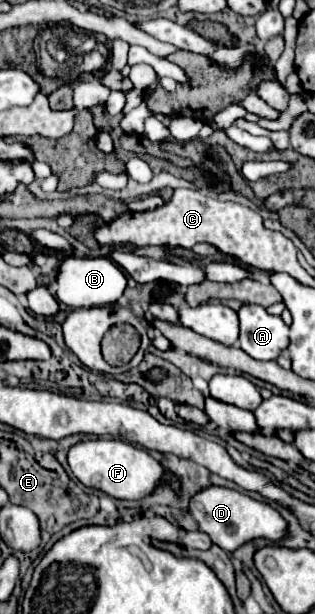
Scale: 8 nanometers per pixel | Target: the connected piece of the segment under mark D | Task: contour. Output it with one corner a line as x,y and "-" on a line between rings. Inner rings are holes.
209,487
197,493
191,499
191,515
199,523
199,529
205,531
215,545
227,549
229,553
253,539
267,539
271,543
279,543
289,535
289,525
275,507
225,487
-
225,539
235,539
235,541
225,541

